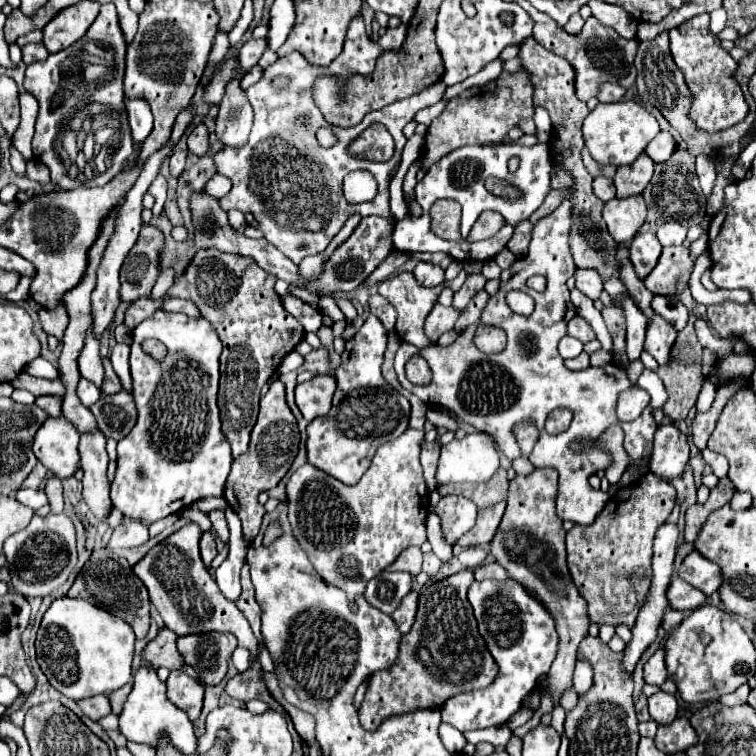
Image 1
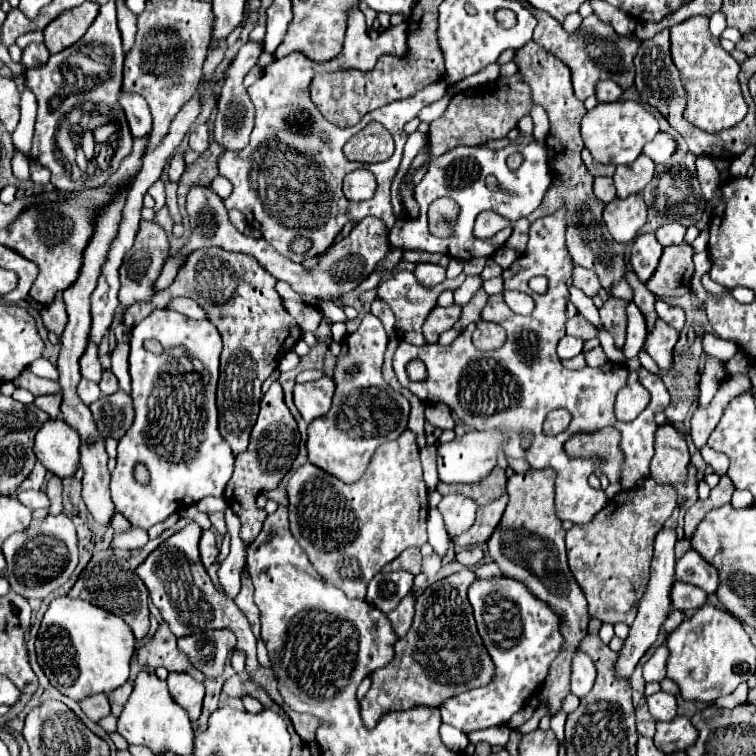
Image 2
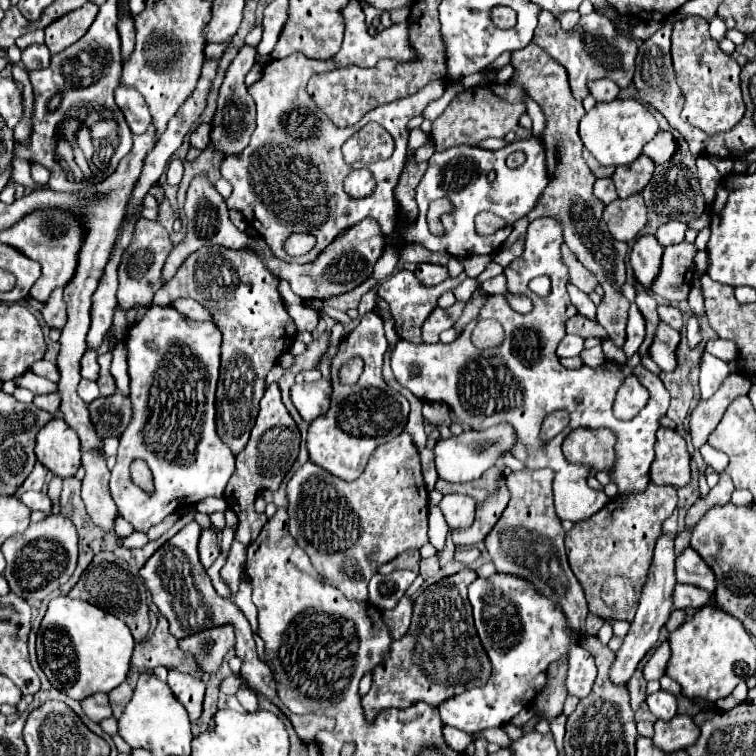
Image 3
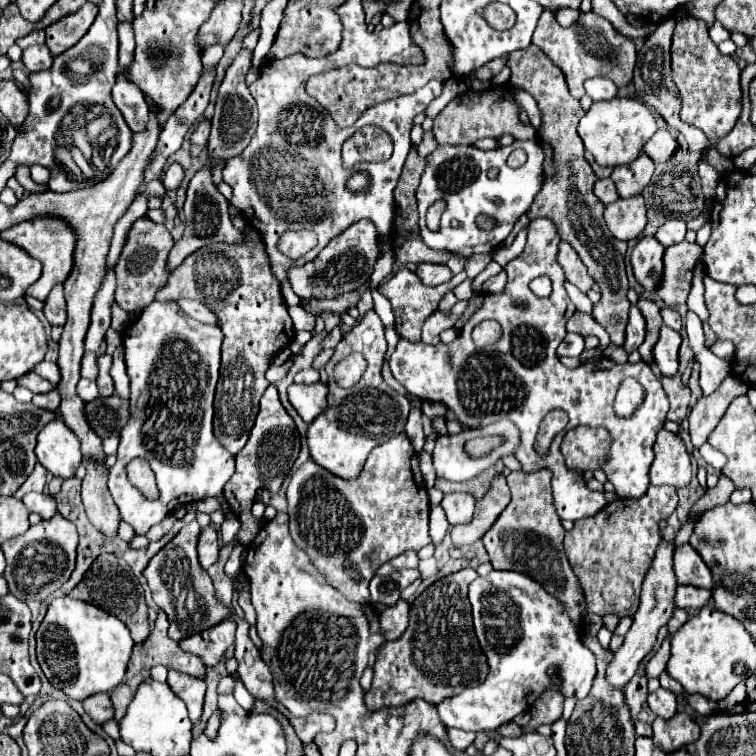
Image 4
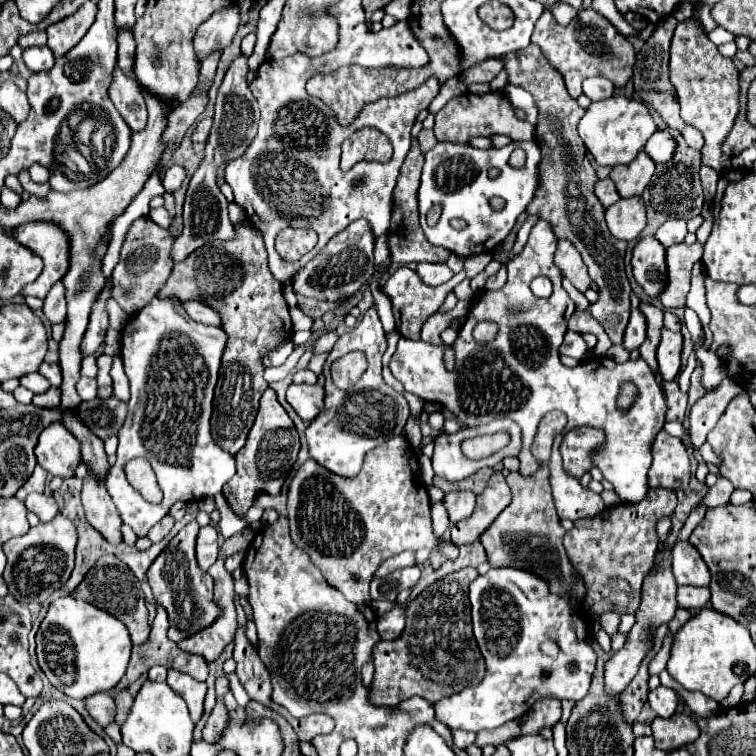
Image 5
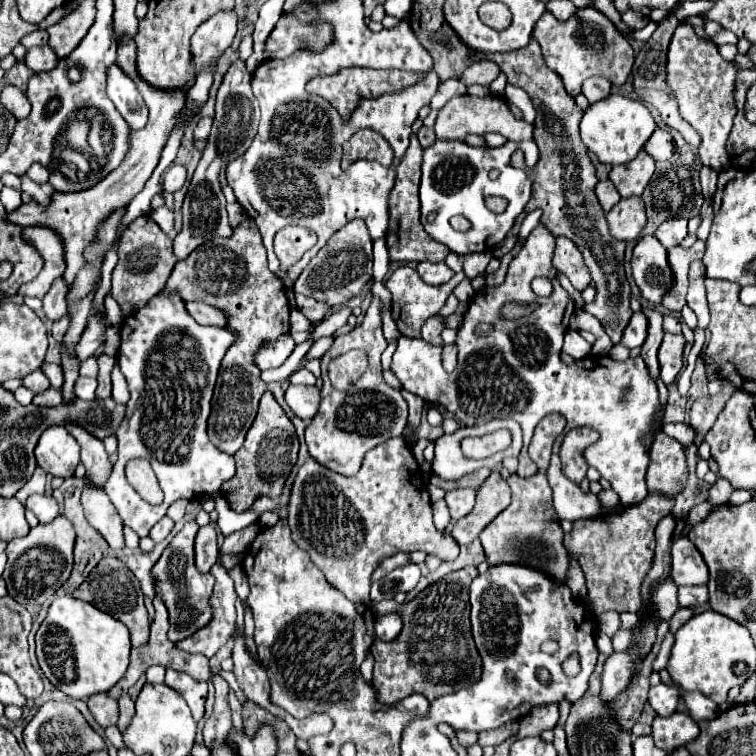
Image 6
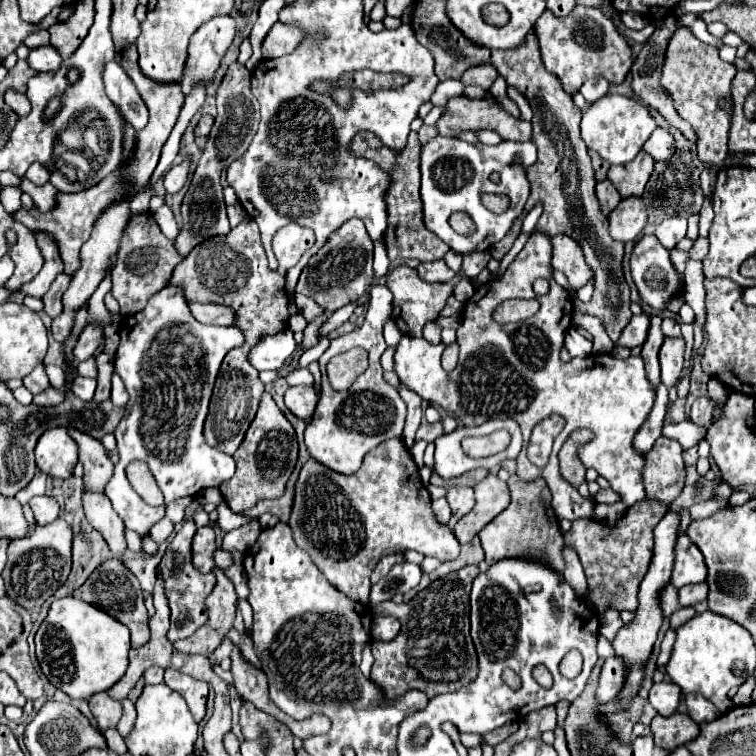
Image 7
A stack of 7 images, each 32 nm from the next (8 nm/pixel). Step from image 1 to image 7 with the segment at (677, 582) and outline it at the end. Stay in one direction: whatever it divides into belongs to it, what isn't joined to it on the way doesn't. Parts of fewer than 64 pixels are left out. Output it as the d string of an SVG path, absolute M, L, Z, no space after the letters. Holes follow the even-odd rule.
M706 582L678 588L680 606L694 606L694 604L698 604L698 602L704 602L706 596L708 596L708 584L706 584Z

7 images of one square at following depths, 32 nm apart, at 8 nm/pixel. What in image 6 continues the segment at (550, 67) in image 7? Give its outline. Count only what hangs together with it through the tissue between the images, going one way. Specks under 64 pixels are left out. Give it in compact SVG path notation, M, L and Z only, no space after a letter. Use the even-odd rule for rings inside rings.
M580 8L568 22L558 22L548 10L540 16L534 26L534 40L538 40L544 60L550 70L558 72L568 94L578 96L580 86L590 76L608 78L614 86L622 86L634 64L634 50L630 42L616 30L616 26L596 8Z

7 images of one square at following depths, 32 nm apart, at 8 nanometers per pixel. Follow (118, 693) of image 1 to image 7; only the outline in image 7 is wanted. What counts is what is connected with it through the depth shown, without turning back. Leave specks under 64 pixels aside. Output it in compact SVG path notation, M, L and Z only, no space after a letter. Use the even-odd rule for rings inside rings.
M124 698L122 700L122 718L120 718L120 722L118 722L118 732L122 734L122 736L126 736L126 730L132 730L130 726L134 724L134 720L136 720L136 710L134 710L134 702L132 700L128 700L128 698Z

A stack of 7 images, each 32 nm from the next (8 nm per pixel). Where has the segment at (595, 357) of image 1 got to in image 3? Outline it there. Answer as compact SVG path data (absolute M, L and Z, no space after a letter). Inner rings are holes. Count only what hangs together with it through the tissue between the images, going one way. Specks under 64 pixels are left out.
M601 345L591 349L584 349L580 353L580 357L586 365L592 368L600 366L606 360Z

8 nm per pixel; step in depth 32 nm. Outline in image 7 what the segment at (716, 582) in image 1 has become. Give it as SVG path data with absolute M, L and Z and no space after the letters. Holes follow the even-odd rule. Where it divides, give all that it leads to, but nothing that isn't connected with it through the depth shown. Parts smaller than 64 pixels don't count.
M680 534L676 540L676 558L674 558L674 570L672 570L672 584L676 588L686 584L700 584L706 580L706 564L704 556L700 554L698 546L690 542L686 534Z

